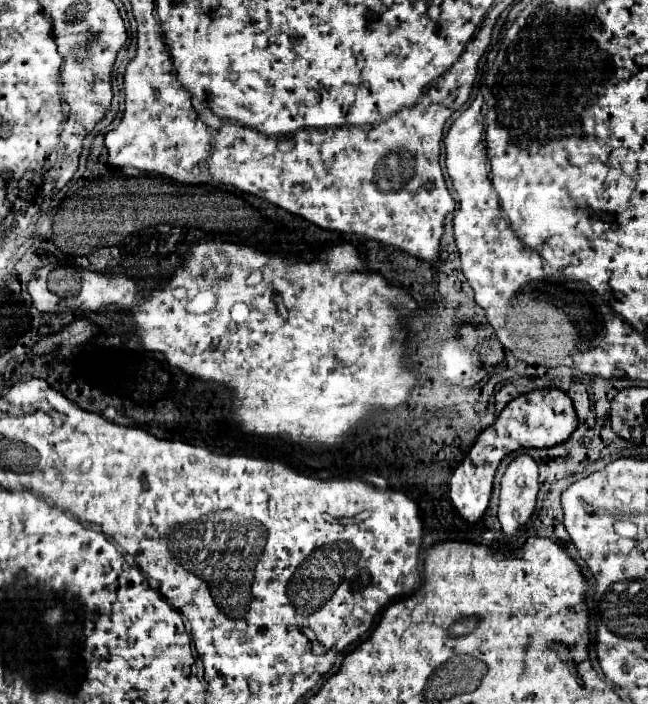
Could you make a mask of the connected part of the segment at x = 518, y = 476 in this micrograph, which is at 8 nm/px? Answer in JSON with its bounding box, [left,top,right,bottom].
[498,454,538,536]

